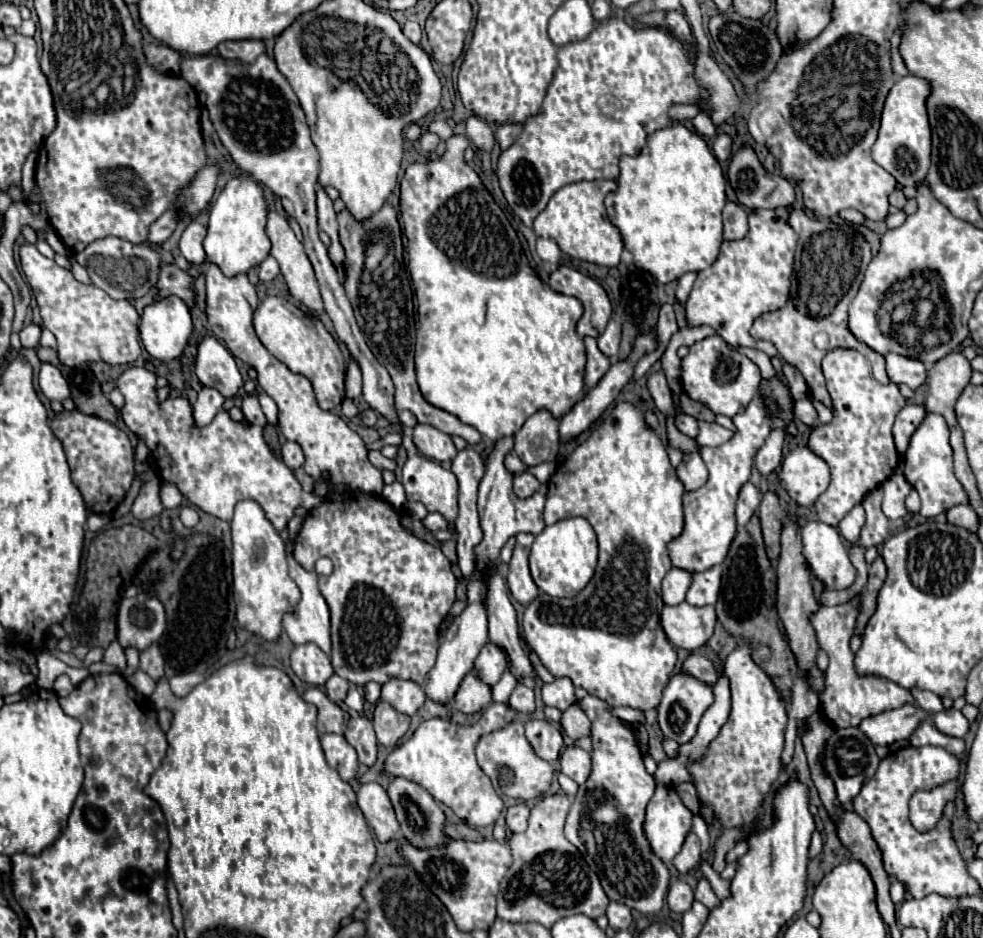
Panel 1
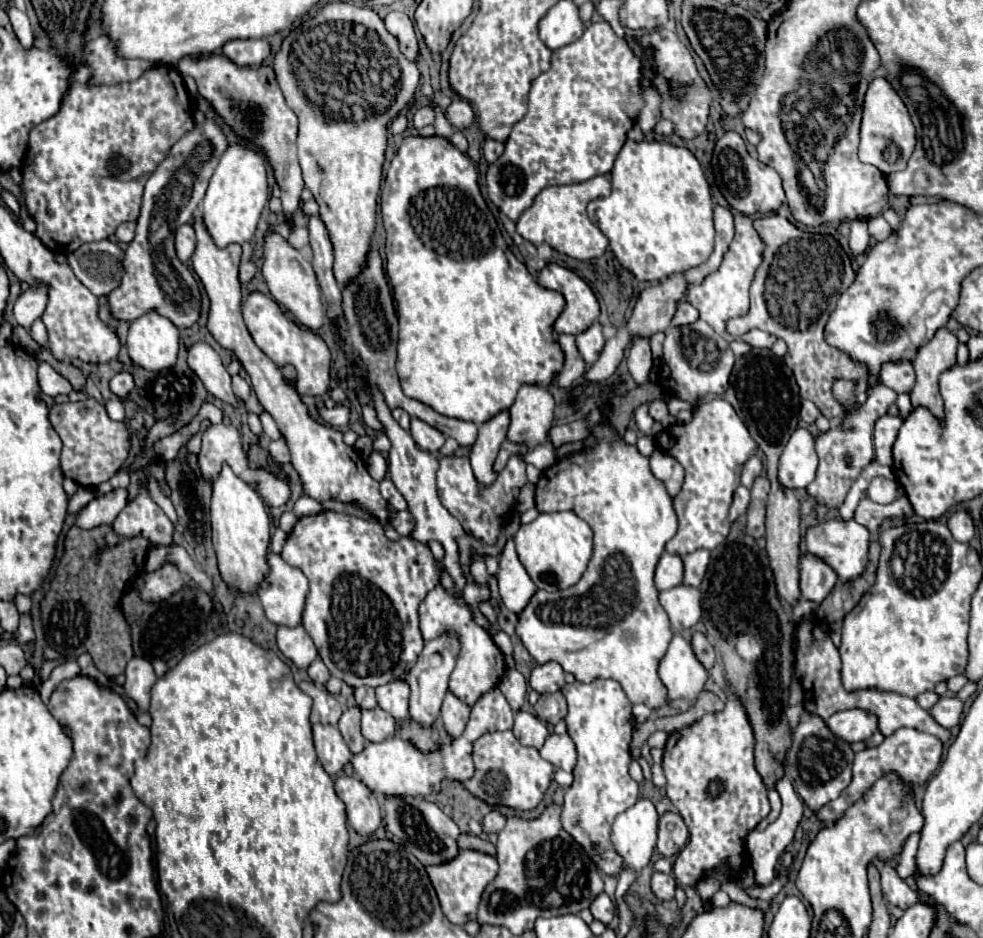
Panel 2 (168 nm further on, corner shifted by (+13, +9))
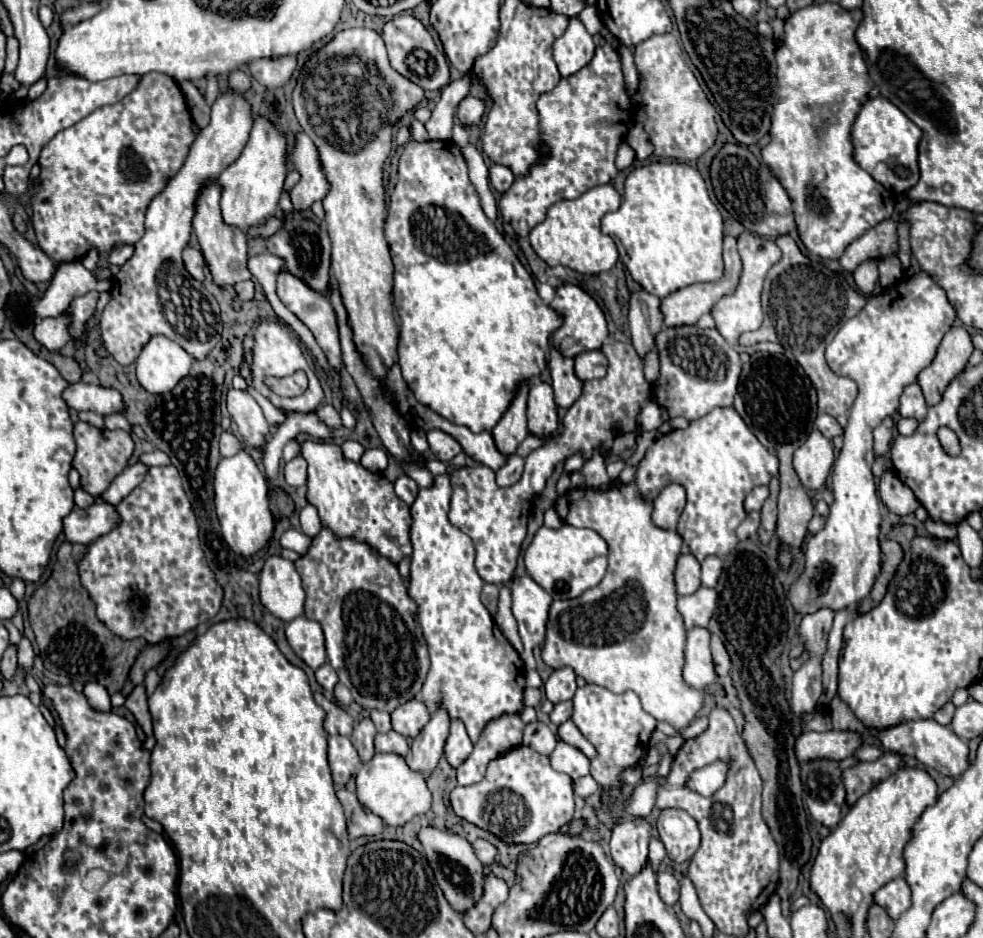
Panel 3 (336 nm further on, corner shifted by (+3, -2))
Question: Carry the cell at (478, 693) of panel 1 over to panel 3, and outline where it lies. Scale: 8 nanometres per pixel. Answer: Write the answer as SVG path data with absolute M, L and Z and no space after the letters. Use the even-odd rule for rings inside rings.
M454 720L450 724L448 740L444 746L444 756L452 768L458 768L470 754L472 754L472 742L466 734L466 728L460 720Z

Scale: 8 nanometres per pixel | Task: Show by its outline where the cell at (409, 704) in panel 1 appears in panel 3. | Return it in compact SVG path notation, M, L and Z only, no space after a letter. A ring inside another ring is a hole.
M410 700L392 712L392 728L404 738L416 738L428 720L430 712L420 700Z

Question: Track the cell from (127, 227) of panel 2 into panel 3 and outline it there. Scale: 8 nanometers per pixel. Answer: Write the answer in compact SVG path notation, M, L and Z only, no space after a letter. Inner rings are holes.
M116 246L116 248L112 248L112 252L106 256L106 262L108 264L112 264L112 266L122 266L130 256L132 256L132 252L134 252L134 248L132 246Z

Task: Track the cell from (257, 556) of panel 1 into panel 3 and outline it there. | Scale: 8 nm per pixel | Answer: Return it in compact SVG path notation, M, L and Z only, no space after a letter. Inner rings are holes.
M244 448L234 456L220 458L214 476L214 504L222 536L234 552L240 552L242 556L252 556L266 546L274 530L272 512L268 506L268 482L258 470L254 458Z

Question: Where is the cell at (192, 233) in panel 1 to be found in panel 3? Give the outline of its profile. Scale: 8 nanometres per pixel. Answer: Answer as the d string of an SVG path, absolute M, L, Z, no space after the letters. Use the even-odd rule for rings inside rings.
M186 248L182 252L182 260L184 260L184 266L190 272L190 276L204 282L204 256L202 256L202 252L196 248Z

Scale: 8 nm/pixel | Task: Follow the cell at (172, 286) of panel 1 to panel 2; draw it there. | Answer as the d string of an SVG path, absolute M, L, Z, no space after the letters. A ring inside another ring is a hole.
M204 121L204 125L194 127L170 149L170 155L158 165L158 169L146 181L142 209L136 225L136 237L126 249L122 285L108 295L110 311L114 317L134 321L142 313L156 309L158 313L168 317L178 329L190 327L198 321L200 291L192 273L180 263L180 259L174 253L174 231L186 221L190 221L196 213L198 203L206 193L208 179L212 177L226 149L228 143L222 129L214 121ZM158 277L166 277L166 293Z

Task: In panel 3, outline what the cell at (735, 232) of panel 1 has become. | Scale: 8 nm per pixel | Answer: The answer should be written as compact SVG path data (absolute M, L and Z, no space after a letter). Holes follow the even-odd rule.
M726 236L724 238L724 264L726 264L726 270L724 270L724 276L716 282L704 282L704 284L692 284L692 286L686 286L682 290L676 290L672 292L668 298L662 300L662 314L664 314L664 326L682 326L682 324L696 324L704 314L708 314L712 310L712 306L732 294L736 290L736 284L740 280L740 274L742 274L742 262L740 262L740 254L736 250L736 240L732 236Z

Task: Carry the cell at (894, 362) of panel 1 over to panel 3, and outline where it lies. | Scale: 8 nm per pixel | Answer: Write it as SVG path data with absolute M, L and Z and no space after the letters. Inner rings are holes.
M916 382L904 388L904 392L900 396L898 412L900 412L902 418L916 418L918 422L924 420L924 416L928 412L928 406L926 406L924 394L922 394L922 390L920 390L920 386Z

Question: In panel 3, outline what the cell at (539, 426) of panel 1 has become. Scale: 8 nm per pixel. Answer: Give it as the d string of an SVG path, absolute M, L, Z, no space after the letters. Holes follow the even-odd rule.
M534 382L528 394L528 430L536 436L548 438L558 428L558 410L554 392L548 382Z

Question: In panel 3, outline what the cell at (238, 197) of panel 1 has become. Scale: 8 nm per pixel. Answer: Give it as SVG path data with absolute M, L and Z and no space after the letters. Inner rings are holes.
M256 116L250 132L250 140L240 158L230 164L218 178L222 184L222 218L226 224L246 230L274 216L286 178L286 134L278 130L266 116Z

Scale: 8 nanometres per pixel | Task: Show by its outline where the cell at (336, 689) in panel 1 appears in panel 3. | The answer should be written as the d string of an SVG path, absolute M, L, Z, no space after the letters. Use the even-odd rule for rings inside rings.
M326 662L326 664L322 664L322 666L316 670L316 680L318 680L318 684L320 684L322 688L332 690L332 688L336 686L336 682L338 682L338 676L336 676L336 670Z

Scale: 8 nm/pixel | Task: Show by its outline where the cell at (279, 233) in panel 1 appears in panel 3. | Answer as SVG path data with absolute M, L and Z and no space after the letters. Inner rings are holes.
M280 272L278 274L278 288L276 288L276 294L278 298L282 300L282 304L304 324L310 328L310 332L314 334L316 342L320 344L320 348L324 350L330 366L340 374L342 370L342 352L340 352L340 338L338 338L338 320L336 320L336 312L330 304L330 300L322 294L318 294L316 290L312 290L310 286L306 286L300 278L292 276L292 274L286 274L286 272Z

